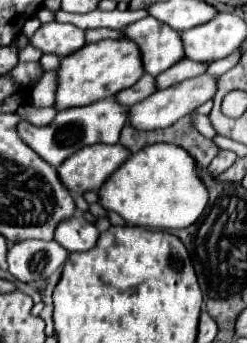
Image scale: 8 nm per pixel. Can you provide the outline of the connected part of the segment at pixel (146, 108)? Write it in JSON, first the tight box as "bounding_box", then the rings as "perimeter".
{"bounding_box":[129,75,217,131],"perimeter":[[[199,75],[199,77],[193,77],[193,79],[187,79],[183,83],[177,83],[177,85],[171,85],[163,91],[157,91],[153,93],[151,97],[143,99],[141,103],[133,105],[129,109],[129,119],[133,123],[135,129],[141,129],[141,131],[149,131],[149,129],[163,129],[163,127],[169,127],[173,125],[175,121],[179,121],[181,117],[193,113],[199,105],[207,103],[209,99],[213,99],[215,95],[215,87],[217,87],[217,77],[215,75]]]}

